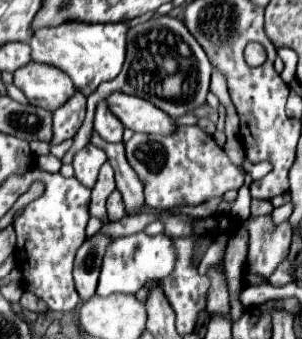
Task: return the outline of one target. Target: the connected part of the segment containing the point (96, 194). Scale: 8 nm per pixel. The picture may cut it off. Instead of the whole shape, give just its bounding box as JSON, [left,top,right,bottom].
[89,163,115,223]

